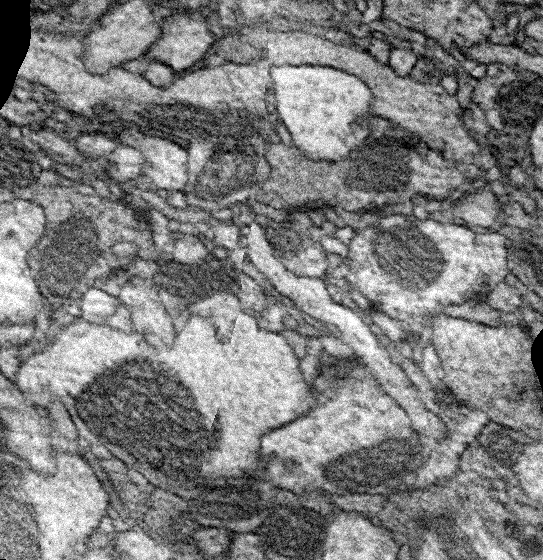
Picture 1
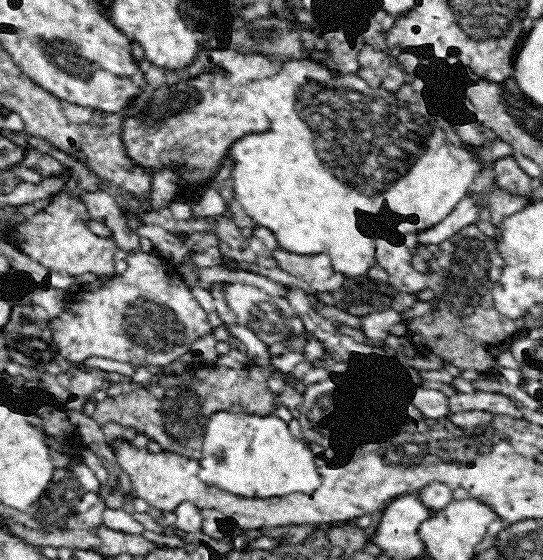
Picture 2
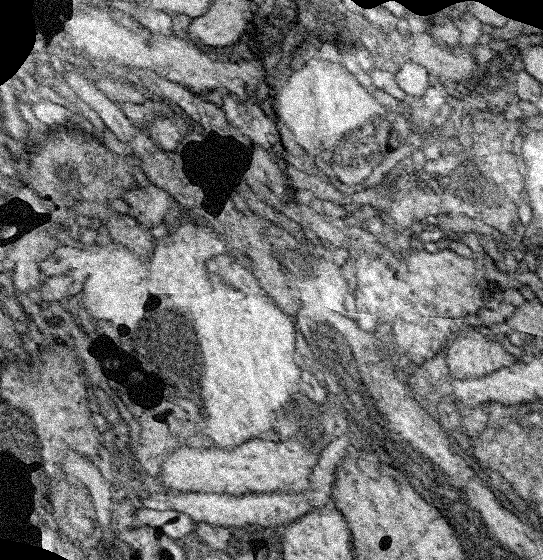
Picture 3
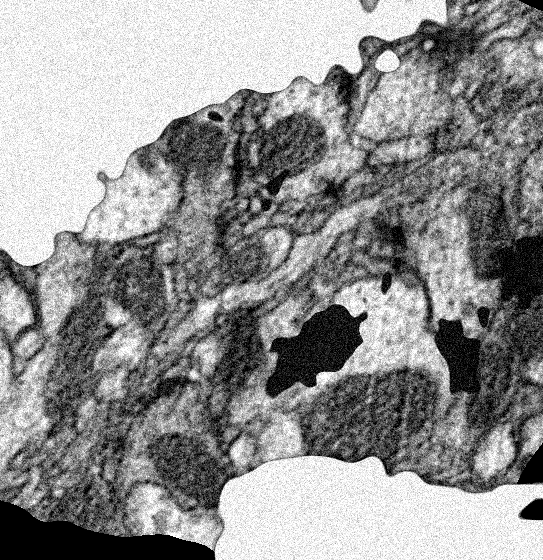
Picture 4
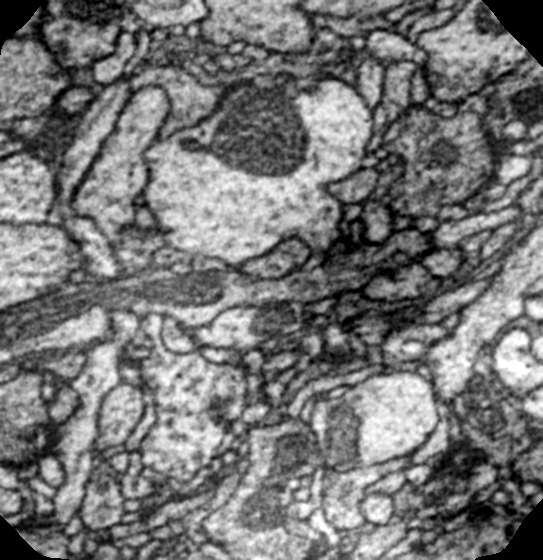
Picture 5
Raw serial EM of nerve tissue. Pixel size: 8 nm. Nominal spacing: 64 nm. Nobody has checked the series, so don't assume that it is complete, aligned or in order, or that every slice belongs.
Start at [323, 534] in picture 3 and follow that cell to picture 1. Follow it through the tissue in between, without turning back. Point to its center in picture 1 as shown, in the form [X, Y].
[357, 557]

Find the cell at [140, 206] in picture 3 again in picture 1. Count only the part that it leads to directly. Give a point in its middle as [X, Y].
[189, 249]

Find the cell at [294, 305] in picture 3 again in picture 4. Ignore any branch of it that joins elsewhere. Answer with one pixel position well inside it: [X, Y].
[283, 323]

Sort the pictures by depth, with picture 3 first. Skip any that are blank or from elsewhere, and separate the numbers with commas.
3, 5, 2, 4, 1

